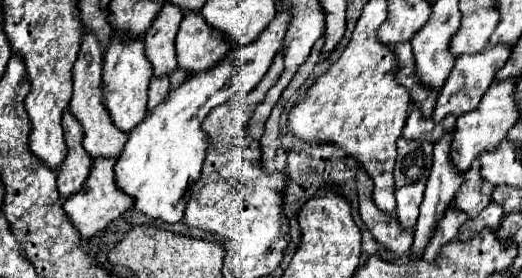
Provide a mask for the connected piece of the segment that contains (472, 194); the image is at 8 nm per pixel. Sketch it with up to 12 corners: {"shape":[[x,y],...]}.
{"shape":[[480,159],[464,173],[454,205],[476,217],[492,199]]}

